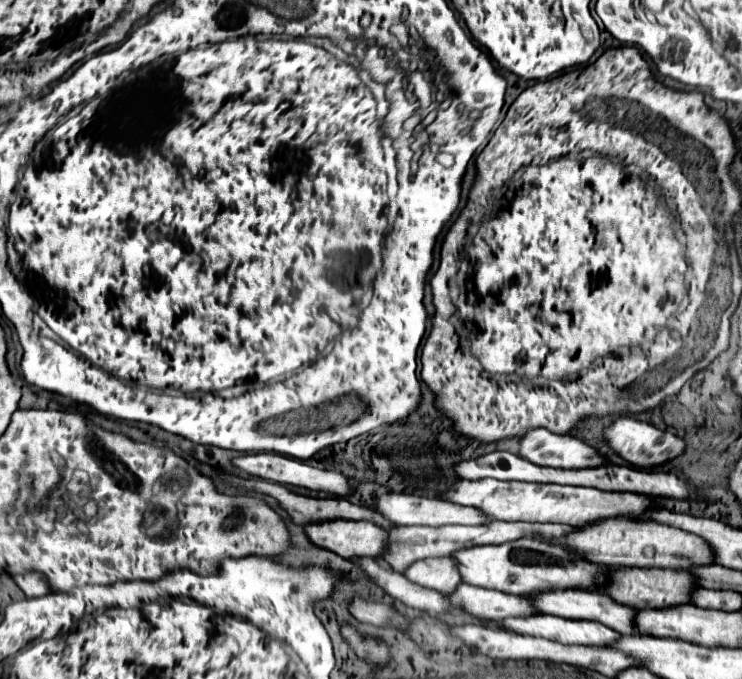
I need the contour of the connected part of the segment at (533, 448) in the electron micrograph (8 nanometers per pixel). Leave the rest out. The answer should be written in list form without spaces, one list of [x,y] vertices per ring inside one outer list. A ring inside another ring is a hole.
[[[530,429],[522,439],[520,455],[542,467],[562,469],[592,469],[608,465],[594,447],[570,435],[556,435],[548,429]]]

